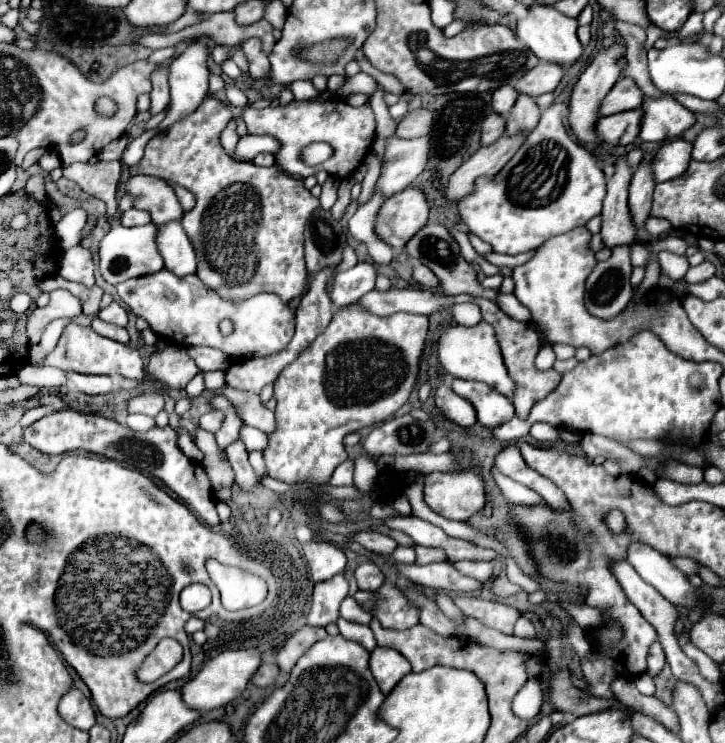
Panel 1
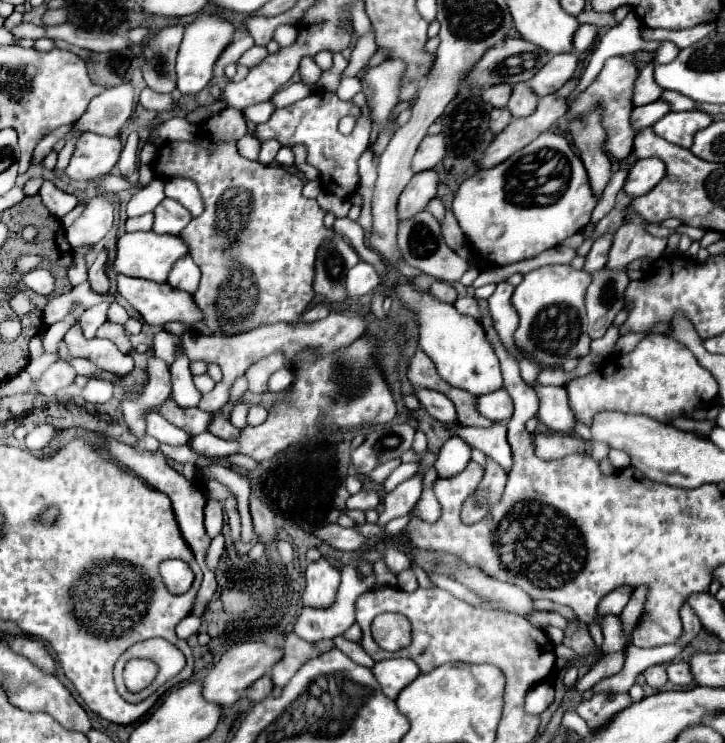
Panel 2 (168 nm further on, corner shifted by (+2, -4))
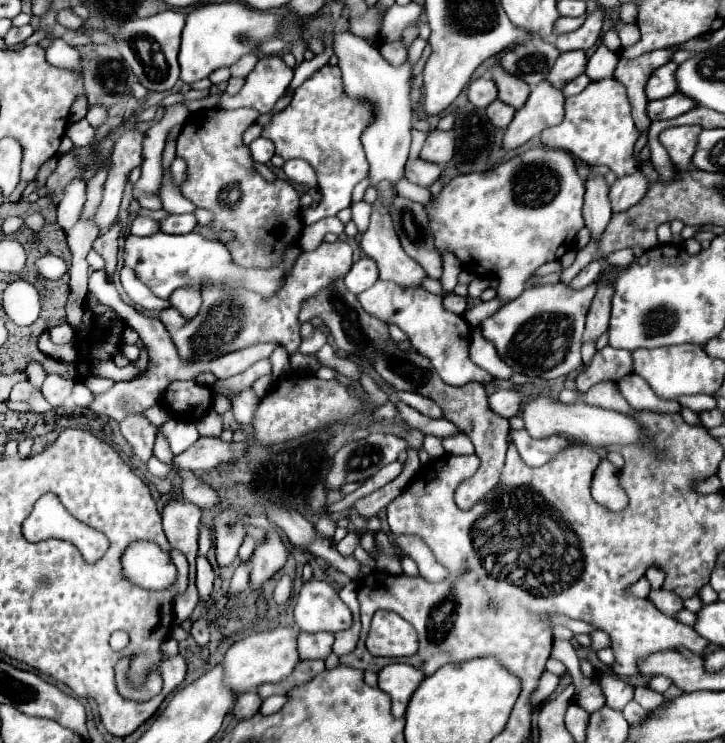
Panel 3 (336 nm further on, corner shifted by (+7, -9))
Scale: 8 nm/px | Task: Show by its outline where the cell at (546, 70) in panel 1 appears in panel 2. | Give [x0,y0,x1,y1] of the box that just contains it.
[531,52,579,96]

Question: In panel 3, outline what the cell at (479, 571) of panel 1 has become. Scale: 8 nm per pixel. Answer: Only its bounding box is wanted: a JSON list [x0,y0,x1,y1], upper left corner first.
[338,531,360,555]

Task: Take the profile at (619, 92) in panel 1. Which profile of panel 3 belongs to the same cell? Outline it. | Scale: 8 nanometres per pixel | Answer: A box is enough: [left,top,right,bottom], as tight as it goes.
[646,63,678,101]

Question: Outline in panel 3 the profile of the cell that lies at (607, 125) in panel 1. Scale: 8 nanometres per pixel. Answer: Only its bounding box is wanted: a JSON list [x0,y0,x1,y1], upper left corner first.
[646,93,696,121]

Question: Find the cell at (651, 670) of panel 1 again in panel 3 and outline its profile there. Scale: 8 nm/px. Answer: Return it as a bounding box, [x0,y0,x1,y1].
[634,685,664,711]

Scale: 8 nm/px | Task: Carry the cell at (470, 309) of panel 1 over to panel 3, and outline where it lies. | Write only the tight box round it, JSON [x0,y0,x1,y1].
[462,297,502,327]

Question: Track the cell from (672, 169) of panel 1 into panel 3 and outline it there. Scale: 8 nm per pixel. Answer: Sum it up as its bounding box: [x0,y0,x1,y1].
[610,169,648,211]

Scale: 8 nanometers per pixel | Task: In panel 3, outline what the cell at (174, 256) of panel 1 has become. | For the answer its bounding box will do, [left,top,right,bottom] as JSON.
[170,287,202,319]

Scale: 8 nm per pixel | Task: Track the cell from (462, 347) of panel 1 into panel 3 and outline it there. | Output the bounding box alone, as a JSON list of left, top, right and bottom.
[358,279,494,387]

